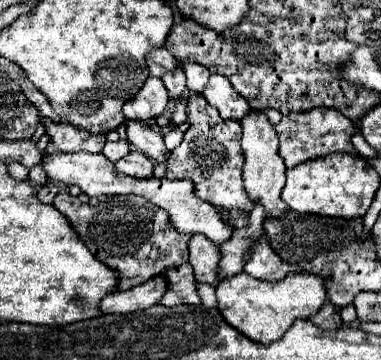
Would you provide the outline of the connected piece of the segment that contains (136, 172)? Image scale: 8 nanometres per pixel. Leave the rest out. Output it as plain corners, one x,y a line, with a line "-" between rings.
129,152
121,160
115,162
117,172
131,176
131,178
151,178
153,176
153,162
143,152

